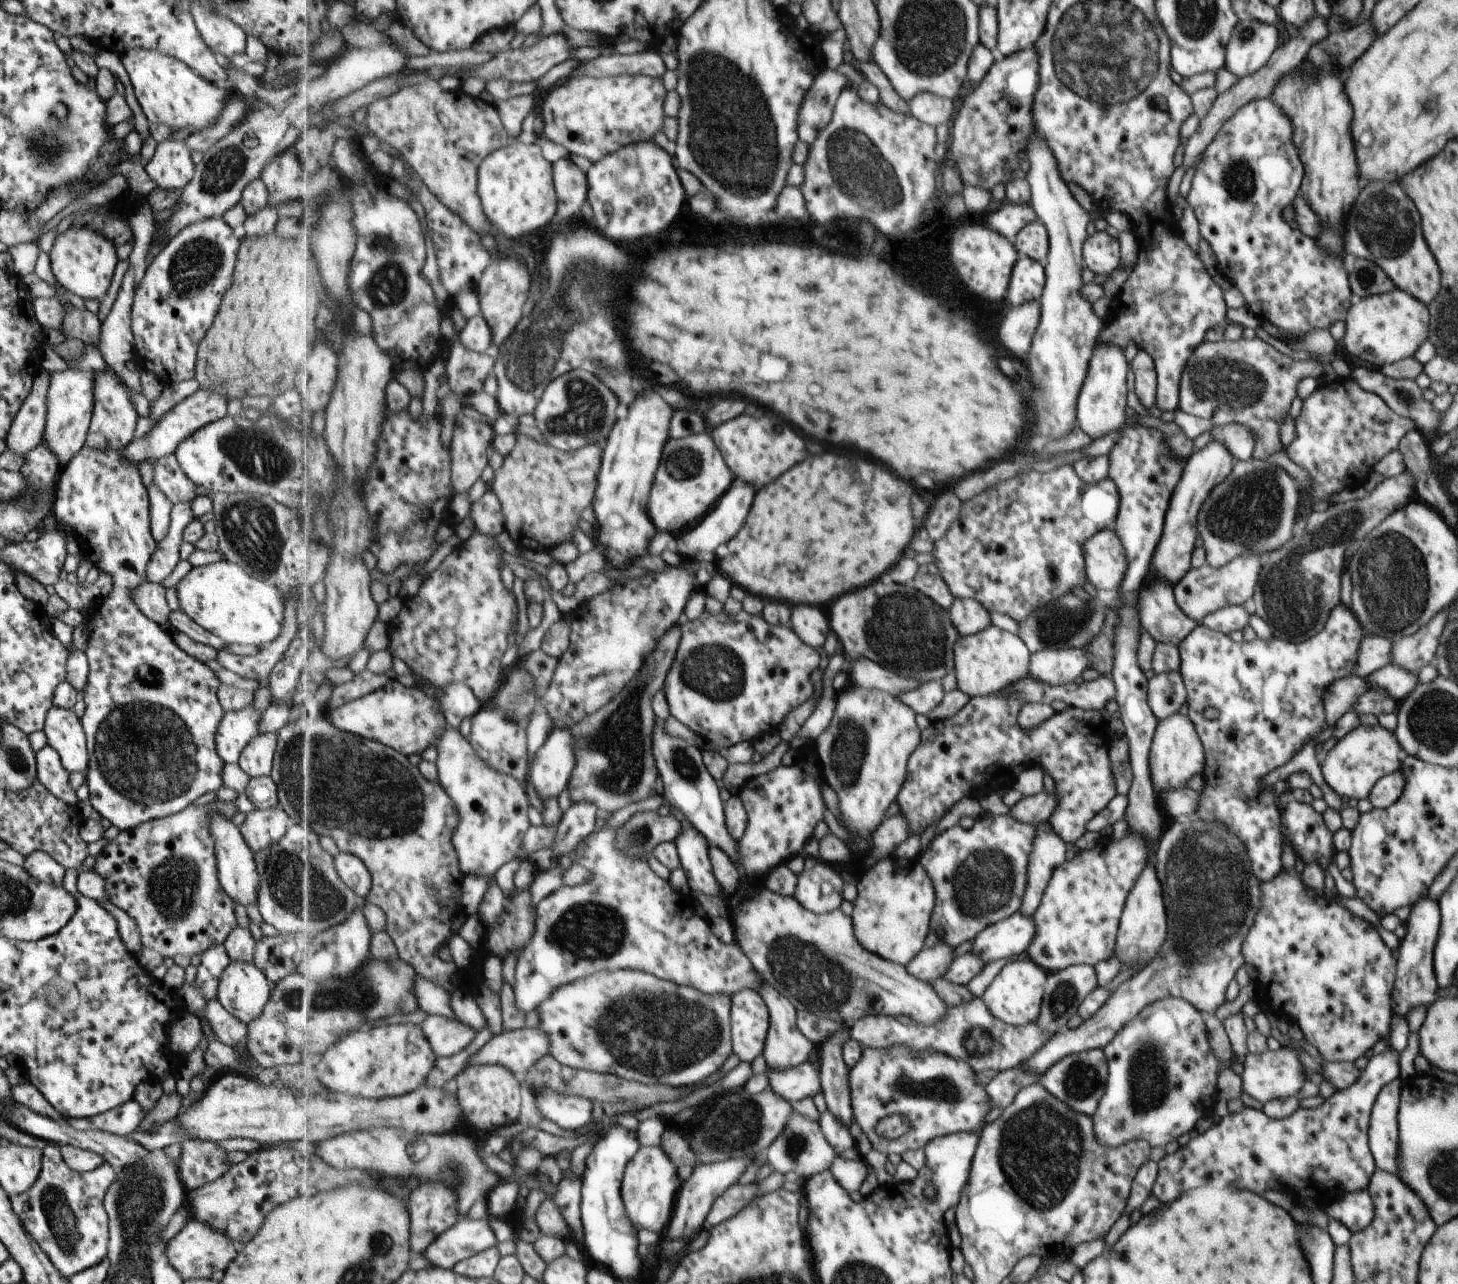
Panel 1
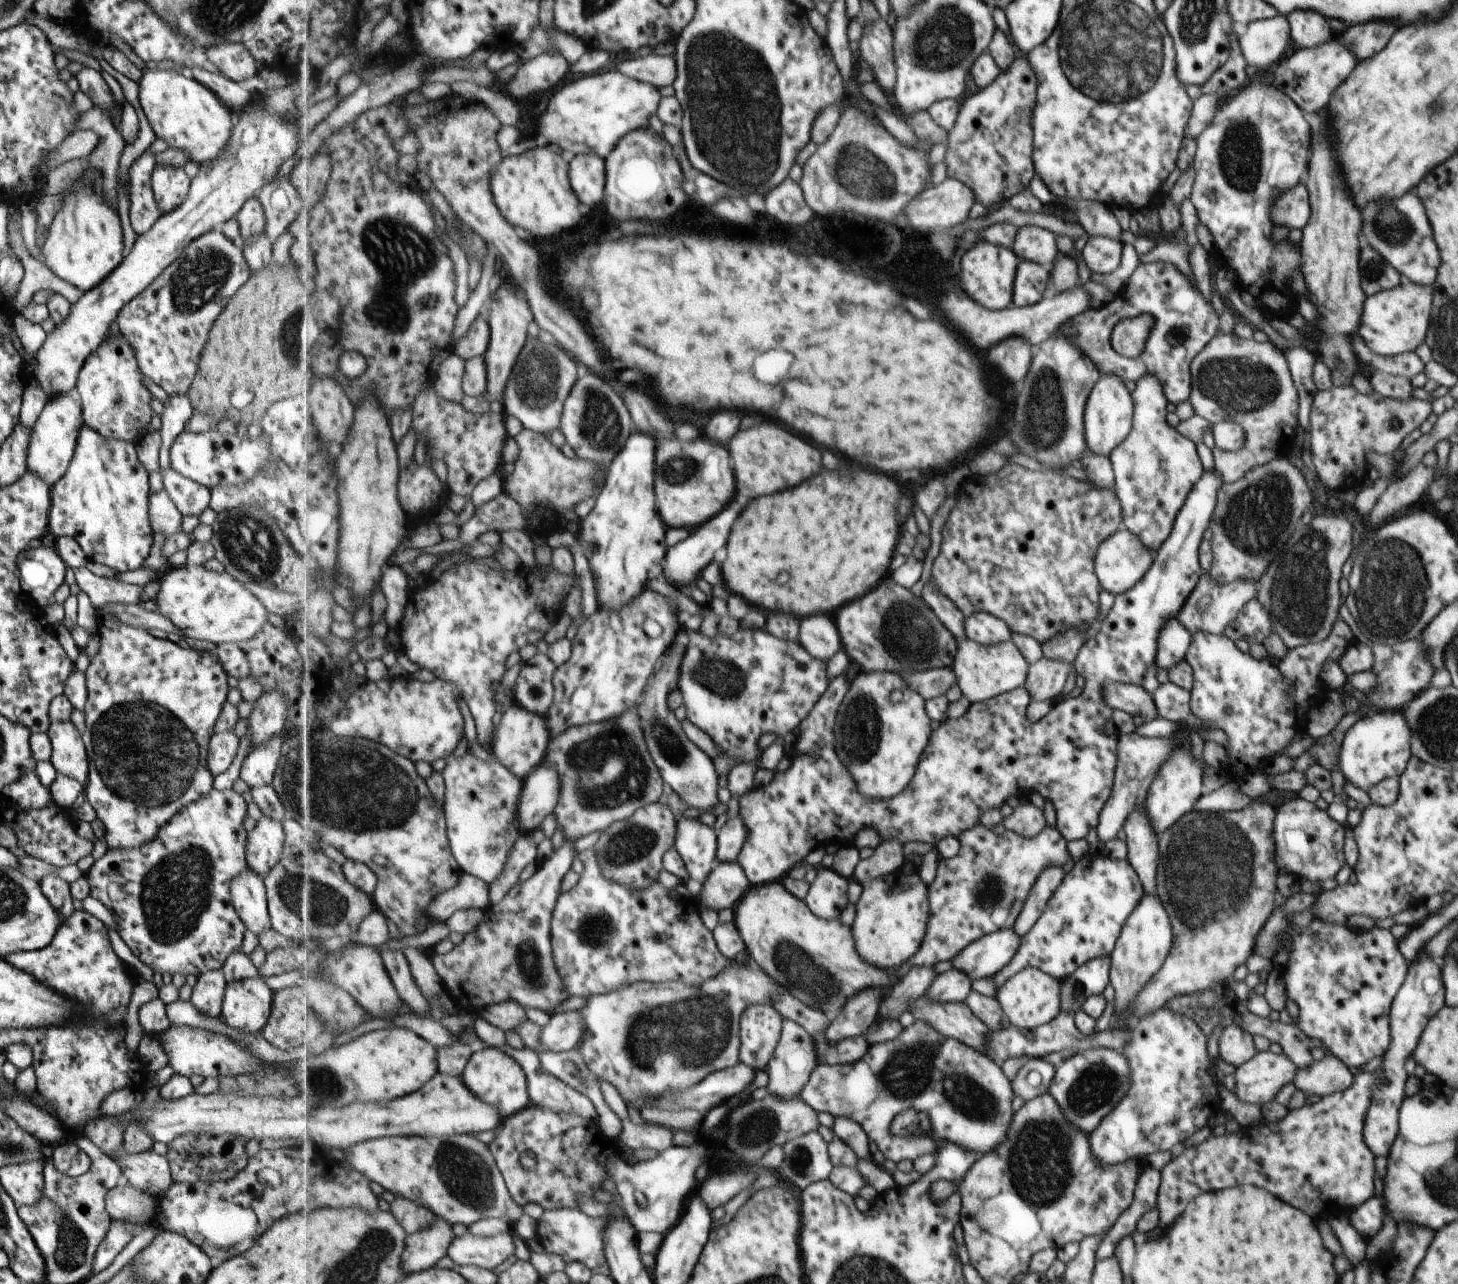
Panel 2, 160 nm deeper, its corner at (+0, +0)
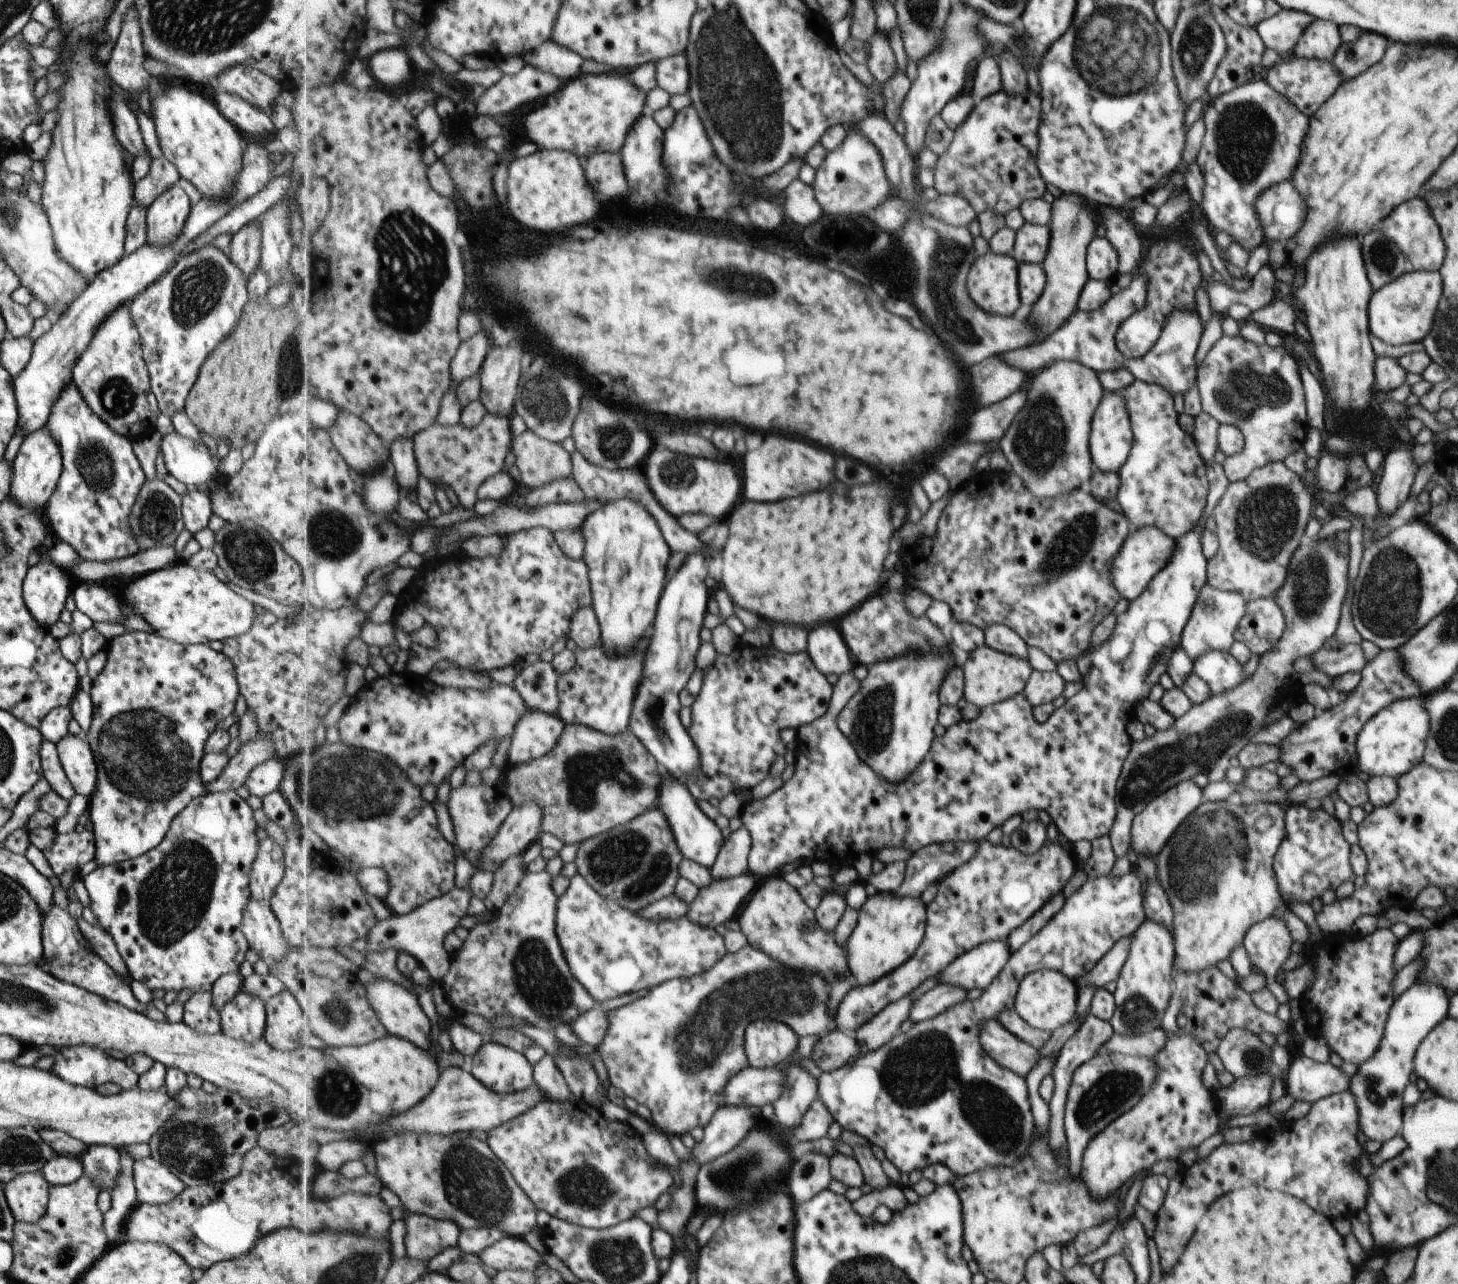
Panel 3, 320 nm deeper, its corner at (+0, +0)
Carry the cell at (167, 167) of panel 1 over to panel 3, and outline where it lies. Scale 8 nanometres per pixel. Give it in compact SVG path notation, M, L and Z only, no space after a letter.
M175 184L164 190L146 208L147 245L171 245L181 234L190 206L185 192Z

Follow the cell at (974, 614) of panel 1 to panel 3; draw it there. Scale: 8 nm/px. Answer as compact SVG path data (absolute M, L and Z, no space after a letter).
M988 625L983 628L984 644L996 651L1007 653L1011 656L1028 660L1028 646L1005 625Z

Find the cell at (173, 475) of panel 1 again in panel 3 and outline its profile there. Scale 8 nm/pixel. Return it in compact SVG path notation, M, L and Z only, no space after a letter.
M188 488L188 492L181 495L180 513L184 529L193 536L207 526L207 520L212 514L208 496L197 488Z

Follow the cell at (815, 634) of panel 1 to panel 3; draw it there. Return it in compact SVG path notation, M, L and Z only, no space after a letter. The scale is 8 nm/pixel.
M832 624L817 626L811 630L808 638L808 653L812 656L817 668L825 674L837 676L851 672L852 652L841 632L837 632Z

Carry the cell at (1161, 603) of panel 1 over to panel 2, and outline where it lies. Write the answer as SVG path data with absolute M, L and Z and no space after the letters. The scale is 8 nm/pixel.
M1179 617L1169 619L1159 634L1159 650L1156 654L1156 666L1168 669L1184 660L1191 646L1188 630L1180 624Z

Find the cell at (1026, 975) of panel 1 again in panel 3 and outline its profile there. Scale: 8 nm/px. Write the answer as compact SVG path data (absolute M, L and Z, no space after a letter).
M1041 969L1025 975L1015 992L1013 1010L1033 1028L1051 1032L1063 1024L1067 1024L1076 1011L1078 992L1069 977L1056 970Z

